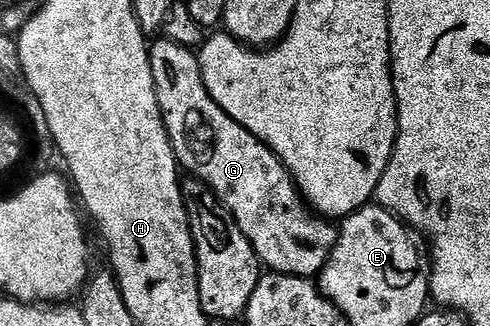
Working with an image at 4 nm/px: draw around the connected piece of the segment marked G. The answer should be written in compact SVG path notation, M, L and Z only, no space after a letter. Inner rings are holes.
M157 38L149 44L149 61L151 78L155 78L155 94L159 102L159 110L173 152L177 155L178 165L184 171L186 168L189 171L186 173L190 177L202 180L217 195L218 200L235 218L244 243L255 250L262 265L270 273L308 278L320 274L337 244L338 229L334 225L332 228L329 225L332 223L326 217L309 207L301 194L301 189L293 181L293 175L285 168L285 163L267 145L259 142L255 134L239 126L235 118L227 115L215 102L215 98L211 98L203 82L198 53L192 48L180 45L179 42Z

